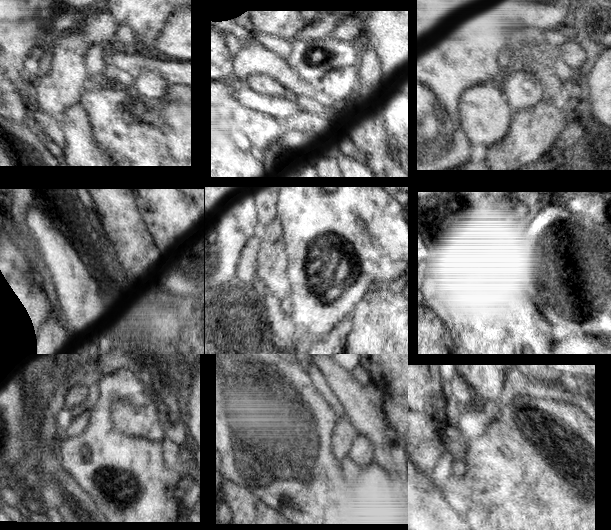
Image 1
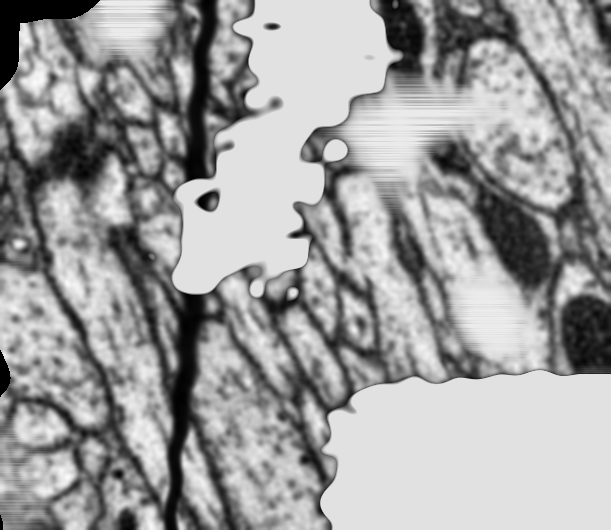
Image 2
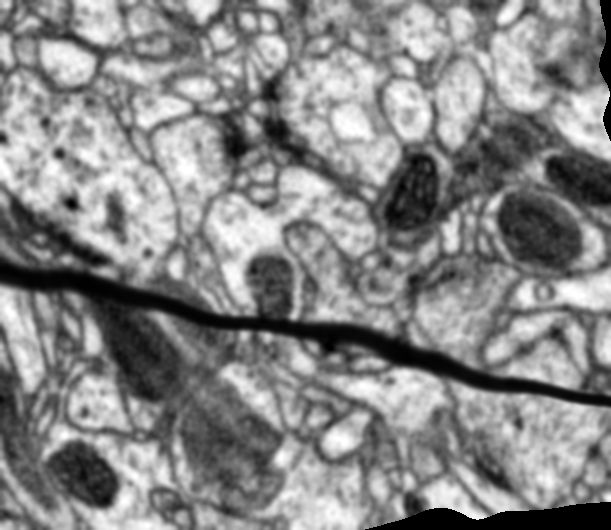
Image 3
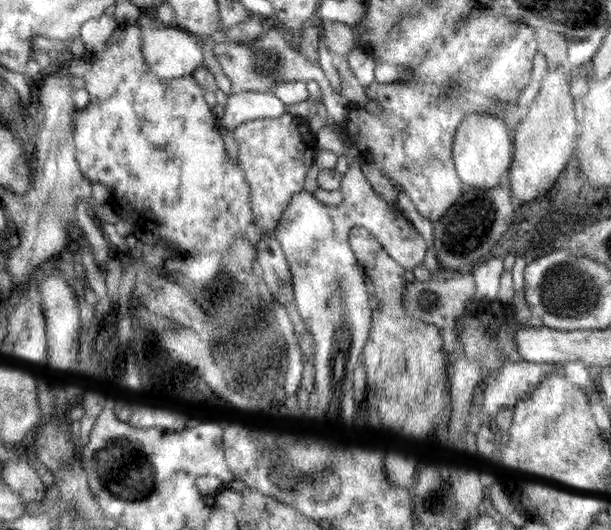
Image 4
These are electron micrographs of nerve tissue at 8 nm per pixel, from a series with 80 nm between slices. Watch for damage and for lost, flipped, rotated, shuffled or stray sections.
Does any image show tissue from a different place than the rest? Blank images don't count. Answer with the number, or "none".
2

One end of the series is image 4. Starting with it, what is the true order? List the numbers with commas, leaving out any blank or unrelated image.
4, 3, 1

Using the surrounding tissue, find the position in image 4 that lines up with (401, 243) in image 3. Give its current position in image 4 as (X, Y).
(445, 270)

